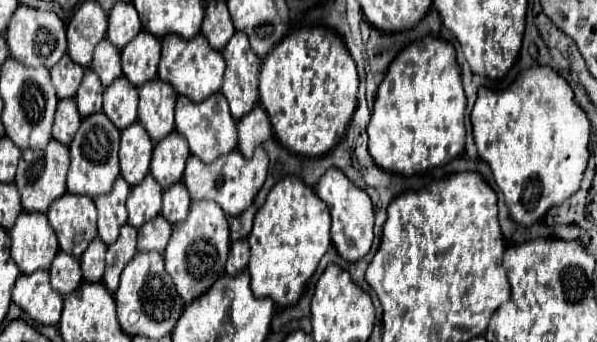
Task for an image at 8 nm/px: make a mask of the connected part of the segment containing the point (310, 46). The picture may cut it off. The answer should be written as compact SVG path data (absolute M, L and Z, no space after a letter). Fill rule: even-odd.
M327 28L295 30L269 56L259 74L261 102L275 136L295 154L325 156L345 136L357 106L357 68L343 40Z

